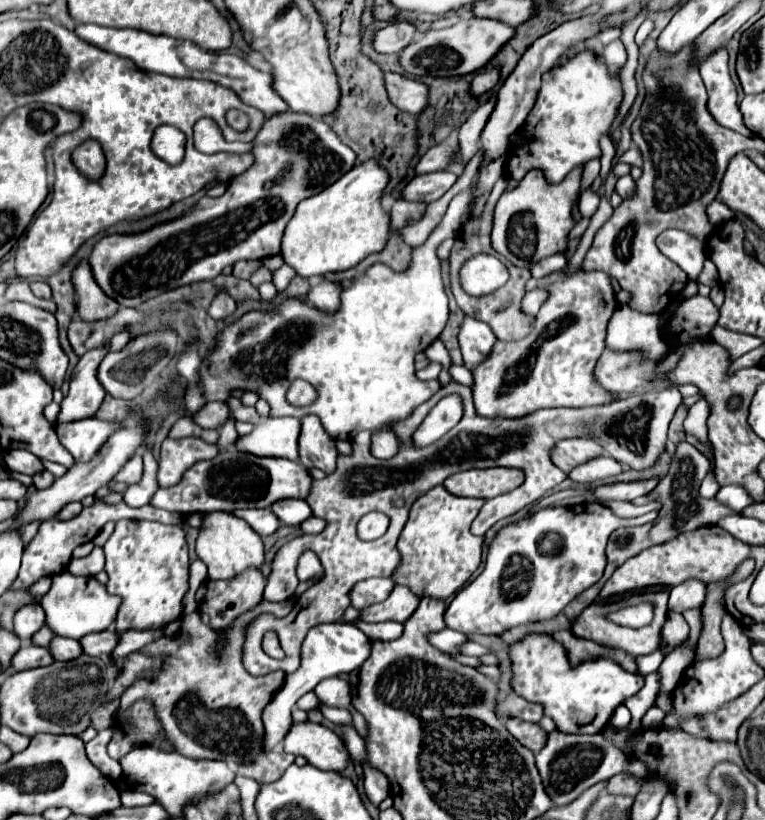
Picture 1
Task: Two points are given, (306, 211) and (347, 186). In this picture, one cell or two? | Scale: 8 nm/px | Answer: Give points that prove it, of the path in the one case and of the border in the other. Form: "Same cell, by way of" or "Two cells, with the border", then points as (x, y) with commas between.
Same cell, by way of (337, 218)

